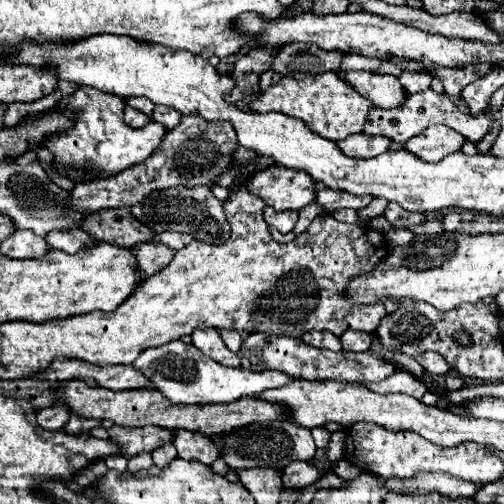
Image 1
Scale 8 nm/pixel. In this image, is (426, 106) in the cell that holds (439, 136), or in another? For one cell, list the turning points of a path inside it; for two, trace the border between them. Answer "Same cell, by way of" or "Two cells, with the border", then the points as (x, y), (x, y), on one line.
Two cells, with the border (403, 144), (406, 144), (412, 137), (428, 130), (428, 127), (439, 124), (444, 124), (459, 131), (462, 135), (466, 136), (467, 140)

